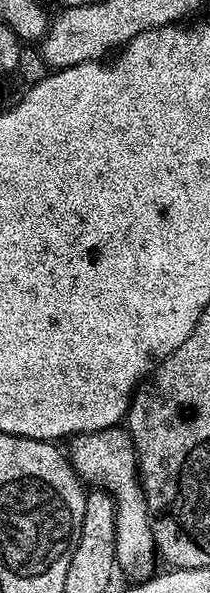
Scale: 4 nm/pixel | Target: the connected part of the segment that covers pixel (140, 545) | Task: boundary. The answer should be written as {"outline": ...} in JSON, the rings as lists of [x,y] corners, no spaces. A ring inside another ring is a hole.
{"outline":[[[120,426],[108,427],[95,433],[74,435],[67,447],[67,458],[73,465],[78,479],[94,488],[107,491],[117,507],[115,513],[115,553],[118,568],[130,571],[137,577],[150,574],[149,566],[155,560],[153,531],[149,527],[149,510],[145,504],[145,492],[141,489],[137,470],[137,453],[128,430]]]}

